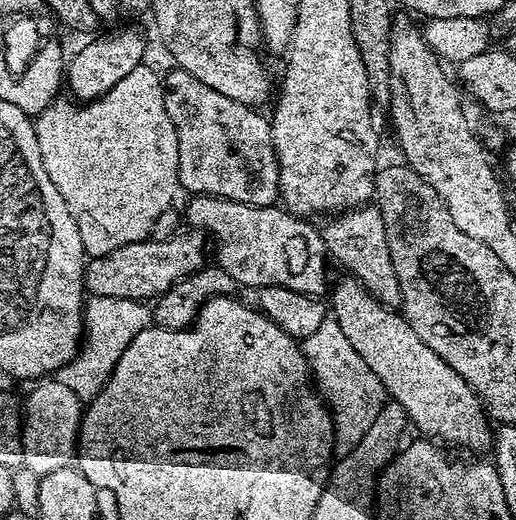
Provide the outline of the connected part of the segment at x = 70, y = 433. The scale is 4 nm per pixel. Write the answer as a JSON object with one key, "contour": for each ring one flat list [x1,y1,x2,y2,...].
{"contour":[[44,379,33,387,22,405,23,466,42,477,73,466,79,448,84,407,74,391,58,379]]}

